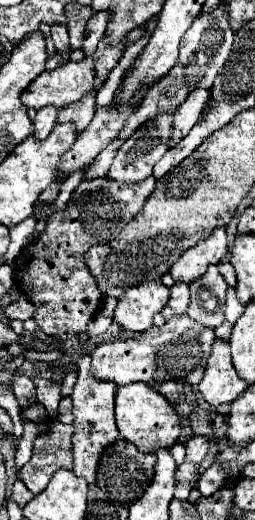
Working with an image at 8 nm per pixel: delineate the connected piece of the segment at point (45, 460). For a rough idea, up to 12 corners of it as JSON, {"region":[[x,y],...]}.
{"region":[[48,420],[20,480],[38,494],[72,468],[74,424]]}

